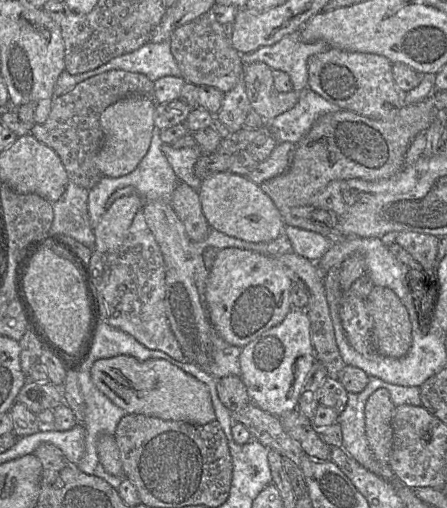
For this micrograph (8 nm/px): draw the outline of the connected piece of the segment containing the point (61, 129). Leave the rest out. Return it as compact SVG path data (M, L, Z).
M120 69L110 70L92 76L68 92L55 96L46 121L41 124L35 123L30 129L30 134L58 154L70 181L90 190L103 177L96 165L96 156L104 140L100 125L102 112L116 101L132 95L154 100L154 93L154 81L146 75Z

